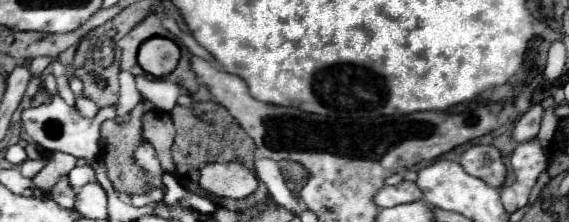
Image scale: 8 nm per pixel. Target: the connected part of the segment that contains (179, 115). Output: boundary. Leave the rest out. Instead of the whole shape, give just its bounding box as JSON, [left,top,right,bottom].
[169,101,255,185]

